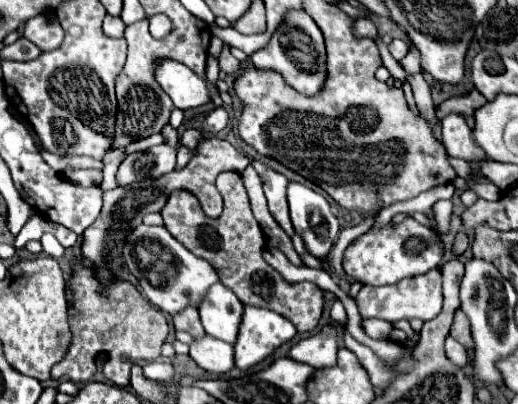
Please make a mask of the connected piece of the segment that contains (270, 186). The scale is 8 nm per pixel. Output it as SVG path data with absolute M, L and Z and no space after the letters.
M254 160L252 166L256 168L256 172L262 178L264 184L264 194L268 198L268 208L272 212L272 216L276 218L276 222L286 230L286 234L292 238L294 248L298 254L307 253L305 243L301 237L294 232L294 226L290 224L290 216L288 216L288 202L286 202L286 184L288 178L280 172L276 172L274 168L262 164L260 160Z

